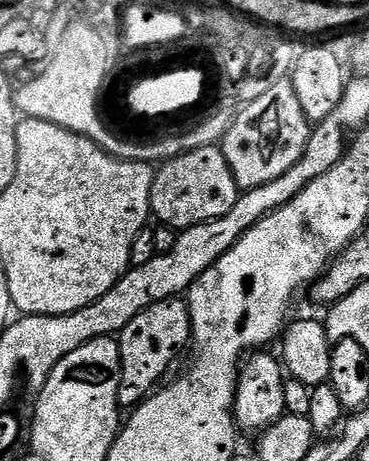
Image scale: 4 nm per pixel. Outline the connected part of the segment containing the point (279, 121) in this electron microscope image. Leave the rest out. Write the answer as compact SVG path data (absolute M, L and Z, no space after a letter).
M292 81L277 82L254 102L242 105L229 123L229 130L219 145L227 156L227 164L242 191L279 180L291 164L303 156L309 143L311 122L300 107Z

